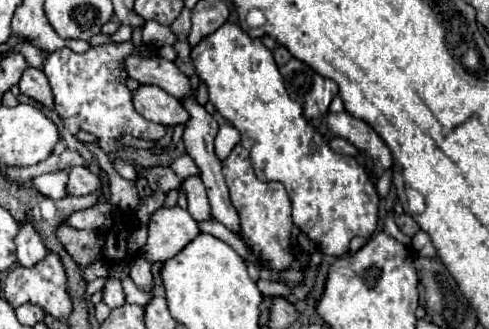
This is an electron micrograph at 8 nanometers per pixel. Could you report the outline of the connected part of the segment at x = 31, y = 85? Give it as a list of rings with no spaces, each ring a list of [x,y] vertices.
[[[34,67],[26,69],[18,87],[20,87],[20,93],[42,103],[46,109],[54,109],[54,95],[52,95],[50,83],[46,75],[42,73],[42,69],[34,69]]]

